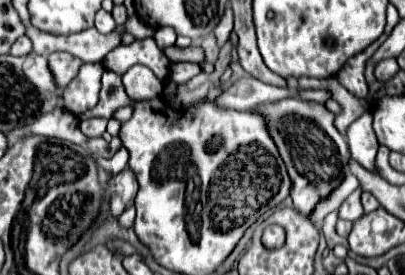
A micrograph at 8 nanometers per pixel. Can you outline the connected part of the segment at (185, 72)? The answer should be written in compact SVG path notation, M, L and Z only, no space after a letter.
M174 62L170 66L170 76L176 84L186 84L196 74L200 74L200 66L192 64L192 62Z

